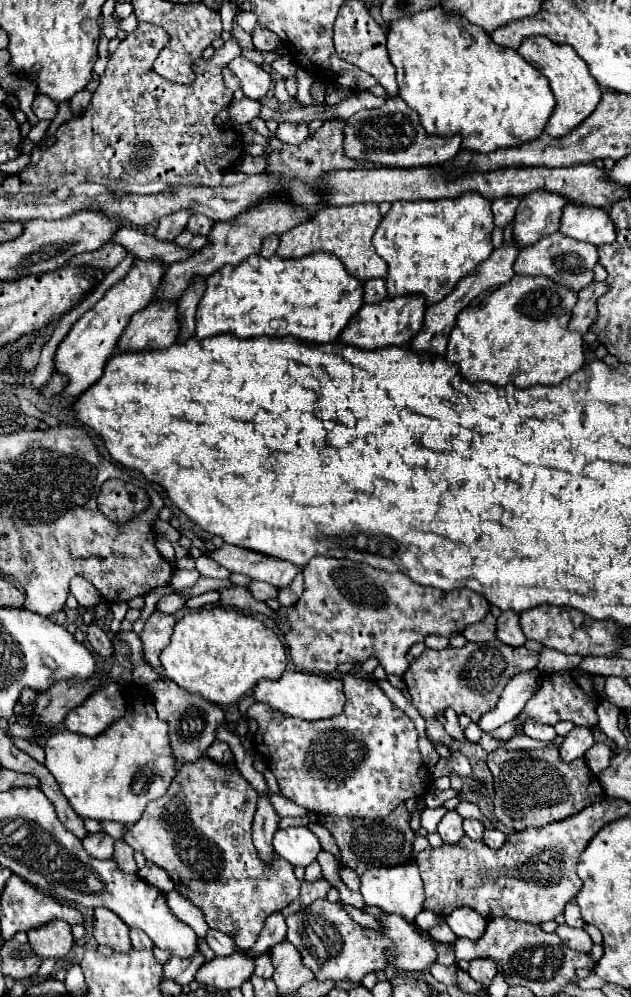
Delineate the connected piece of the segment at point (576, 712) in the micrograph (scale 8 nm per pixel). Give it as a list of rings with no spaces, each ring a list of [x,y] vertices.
[[[573,668],[569,672],[565,672],[565,670],[551,672],[551,674],[541,676],[539,690],[531,696],[531,700],[523,706],[523,710],[515,718],[515,722],[519,722],[519,726],[515,730],[517,730],[517,734],[523,734],[523,726],[525,726],[527,720],[545,722],[545,724],[551,724],[551,726],[555,726],[561,720],[571,720],[577,726],[595,728],[597,726],[597,706],[599,706],[599,702],[601,702],[601,696],[597,692],[593,674],[583,672],[581,668]]]

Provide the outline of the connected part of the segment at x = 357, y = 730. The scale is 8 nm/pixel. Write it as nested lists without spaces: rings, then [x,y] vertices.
[[[347,674],[343,678],[343,688],[347,698],[343,712],[317,722],[279,718],[279,714],[271,714],[267,706],[253,704],[247,710],[247,716],[259,722],[253,746],[267,760],[267,766],[275,774],[283,796],[291,802],[301,804],[317,814],[335,814],[347,818],[385,818],[399,802],[425,794],[427,768],[417,750],[417,730],[413,720],[403,710],[399,710],[373,680],[359,678],[357,674]]]

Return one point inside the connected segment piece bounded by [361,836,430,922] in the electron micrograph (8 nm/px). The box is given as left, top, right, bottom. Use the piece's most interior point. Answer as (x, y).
(399, 889)

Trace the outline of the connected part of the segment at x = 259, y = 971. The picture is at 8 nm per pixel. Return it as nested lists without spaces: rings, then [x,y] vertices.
[[[263,954],[263,956],[257,956],[255,974],[257,974],[259,978],[271,978],[271,976],[273,976],[273,972],[275,972],[275,968],[273,968],[273,962],[271,962],[271,958],[269,958],[267,954]]]

